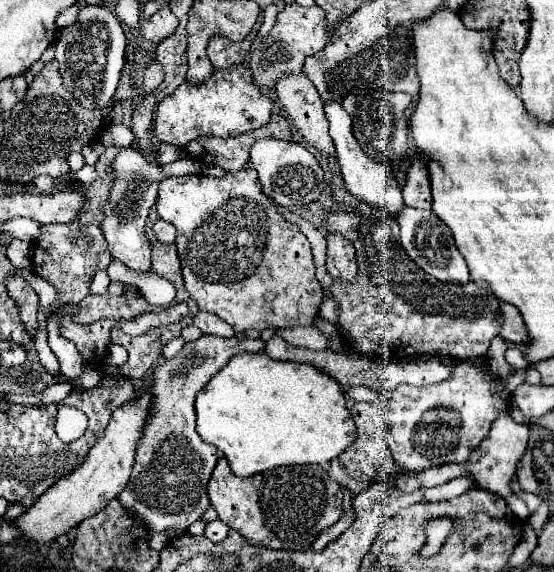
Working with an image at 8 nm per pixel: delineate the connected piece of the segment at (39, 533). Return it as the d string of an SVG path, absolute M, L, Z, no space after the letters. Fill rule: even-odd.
M144 391L136 401L122 405L112 413L104 437L90 449L86 461L74 473L56 481L30 509L26 509L16 519L16 527L22 531L22 539L32 543L50 543L56 537L68 533L80 521L100 513L100 509L104 509L108 501L112 501L118 493L124 491L124 485L130 477L130 469L134 465L136 443L142 435L142 427L148 417L150 401L152 397L148 395L148 391Z

